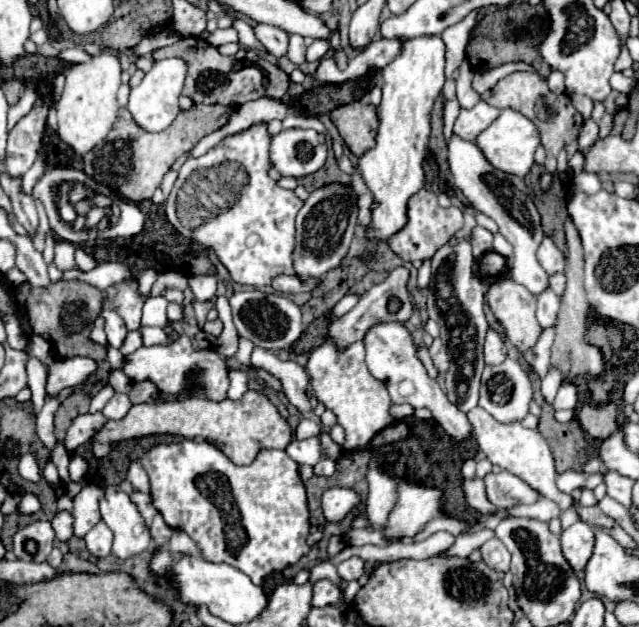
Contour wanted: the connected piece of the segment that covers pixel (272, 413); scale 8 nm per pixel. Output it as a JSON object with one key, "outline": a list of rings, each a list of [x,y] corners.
{"outline":[[[246,391],[246,395],[240,401],[212,401],[200,395],[178,399],[178,401],[152,401],[152,403],[140,403],[132,405],[128,415],[120,421],[108,421],[102,431],[94,437],[94,449],[92,453],[96,457],[104,457],[110,451],[112,443],[120,443],[134,437],[146,437],[146,435],[182,435],[188,439],[204,439],[208,443],[214,443],[218,449],[222,449],[232,463],[236,465],[250,465],[258,451],[262,449],[286,449],[292,441],[292,427],[288,421],[280,415],[276,405],[272,401],[258,393],[258,391]]]}

